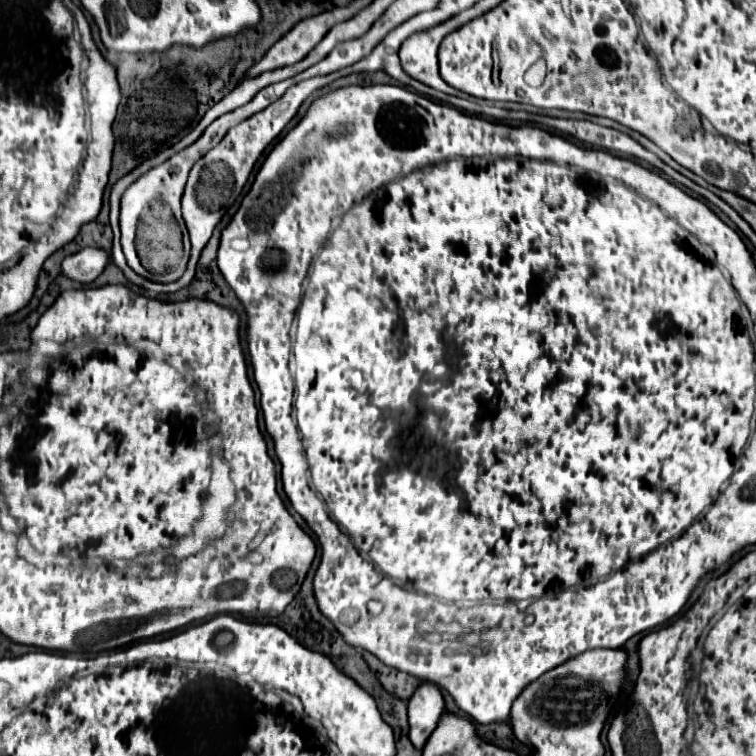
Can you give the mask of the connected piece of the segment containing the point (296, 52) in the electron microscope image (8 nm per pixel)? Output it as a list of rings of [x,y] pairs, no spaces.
[[[325,11],[323,15],[315,15],[299,21],[287,35],[283,35],[267,51],[267,55],[259,63],[255,63],[255,67],[251,67],[251,71],[247,71],[247,75],[243,75],[243,79],[257,77],[259,73],[301,61],[325,37],[325,33],[335,23],[339,23],[339,19],[343,19],[343,11]]]

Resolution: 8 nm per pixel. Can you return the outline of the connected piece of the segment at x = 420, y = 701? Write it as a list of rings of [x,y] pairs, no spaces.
[[[423,683],[409,701],[409,733],[413,735],[413,745],[421,749],[427,741],[425,733],[433,733],[445,713],[445,703],[439,687],[433,683]]]

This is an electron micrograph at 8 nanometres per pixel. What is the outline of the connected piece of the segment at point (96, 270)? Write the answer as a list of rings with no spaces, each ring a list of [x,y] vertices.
[[[87,247],[75,255],[65,257],[61,263],[61,273],[71,281],[91,283],[95,277],[101,275],[107,261],[109,261],[109,255],[103,249]]]

